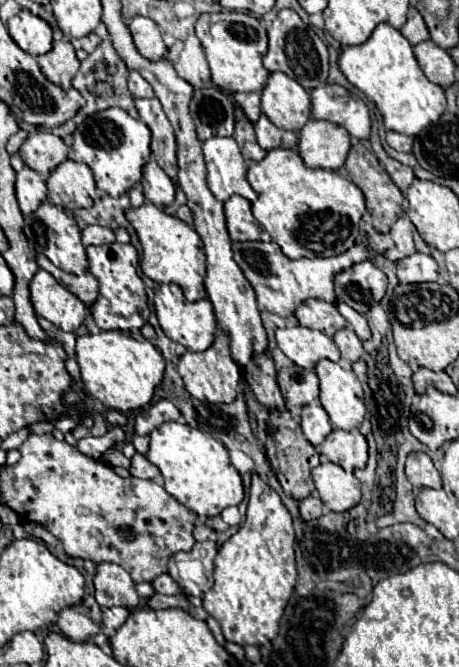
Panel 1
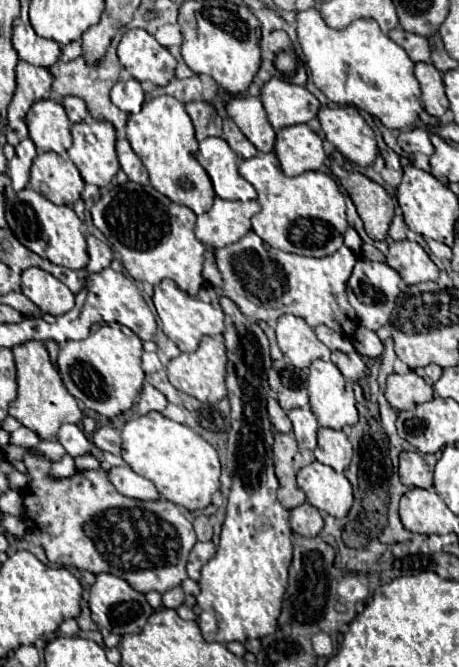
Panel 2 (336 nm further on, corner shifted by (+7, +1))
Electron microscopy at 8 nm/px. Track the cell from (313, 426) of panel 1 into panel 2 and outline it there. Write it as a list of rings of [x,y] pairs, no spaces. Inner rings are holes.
[[[294,408],[294,410],[288,412],[288,418],[292,420],[294,436],[296,436],[296,440],[298,440],[298,446],[300,446],[300,448],[314,450],[314,448],[316,448],[318,422],[316,422],[316,416],[312,414],[312,410]]]

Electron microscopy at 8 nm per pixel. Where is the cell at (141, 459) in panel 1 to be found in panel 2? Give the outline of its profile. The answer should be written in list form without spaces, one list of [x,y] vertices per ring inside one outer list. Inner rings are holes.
[[[128,466],[110,468],[108,478],[118,488],[118,492],[124,494],[124,496],[128,496],[128,498],[136,498],[136,500],[156,500],[160,496],[158,490],[156,490],[156,486],[148,478],[136,474]]]

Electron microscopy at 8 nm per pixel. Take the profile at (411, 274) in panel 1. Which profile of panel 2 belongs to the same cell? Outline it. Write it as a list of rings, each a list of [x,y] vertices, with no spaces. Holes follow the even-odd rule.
[[[402,240],[390,242],[390,250],[386,254],[386,264],[394,268],[406,284],[420,284],[438,280],[438,268],[424,252],[418,242]]]

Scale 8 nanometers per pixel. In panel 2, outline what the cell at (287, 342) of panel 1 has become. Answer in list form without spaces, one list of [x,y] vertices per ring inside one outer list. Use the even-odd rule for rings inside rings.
[[[282,316],[276,324],[282,354],[296,366],[308,368],[314,360],[330,360],[330,350],[316,338],[314,330],[298,316]]]

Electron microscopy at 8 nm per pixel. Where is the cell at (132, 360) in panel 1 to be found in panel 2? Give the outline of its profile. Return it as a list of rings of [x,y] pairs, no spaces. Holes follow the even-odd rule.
[[[116,322],[96,324],[86,340],[70,340],[58,356],[58,370],[68,392],[86,408],[114,418],[128,412],[142,388],[142,340],[129,328]]]

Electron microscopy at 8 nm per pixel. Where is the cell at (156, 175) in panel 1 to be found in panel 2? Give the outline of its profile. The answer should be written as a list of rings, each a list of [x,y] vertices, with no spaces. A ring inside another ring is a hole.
[[[118,138],[116,152],[118,152],[120,168],[126,172],[126,176],[136,184],[148,184],[148,170],[144,168],[140,158],[134,154],[134,150],[126,138]]]

